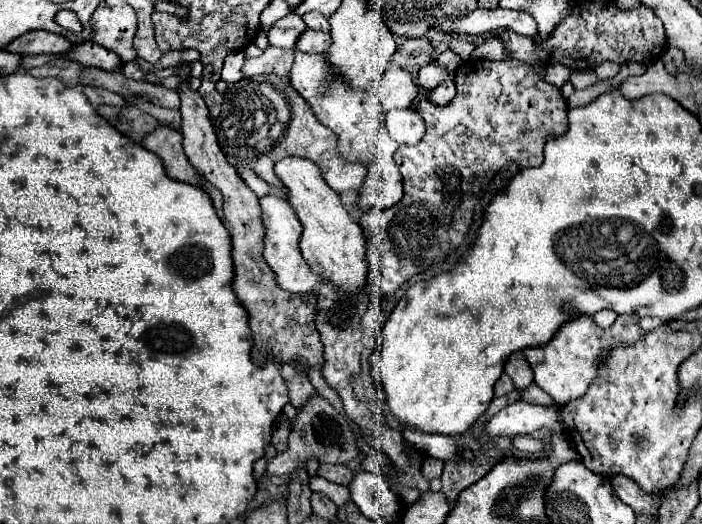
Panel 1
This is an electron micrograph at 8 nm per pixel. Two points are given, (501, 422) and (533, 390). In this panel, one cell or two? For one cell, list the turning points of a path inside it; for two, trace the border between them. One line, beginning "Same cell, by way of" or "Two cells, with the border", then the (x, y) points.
Two cells, with the border (521, 400), (527, 401), (532, 405), (539, 405), (540, 407), (554, 408), (556, 406)

